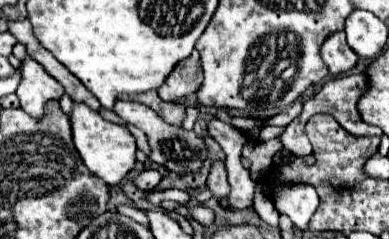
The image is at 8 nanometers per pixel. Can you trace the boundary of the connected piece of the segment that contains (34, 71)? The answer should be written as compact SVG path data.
M26 57L26 61L22 61L22 81L18 85L16 95L20 99L22 109L30 117L42 119L46 115L46 103L60 101L64 89L34 59Z

